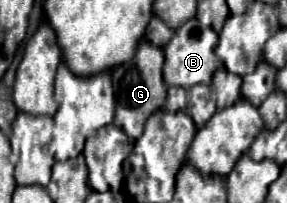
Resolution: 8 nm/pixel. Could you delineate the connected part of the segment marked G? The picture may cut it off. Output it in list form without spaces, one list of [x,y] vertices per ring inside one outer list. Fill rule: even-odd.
[[[142,41],[136,55],[126,63],[112,69],[112,81],[114,81],[114,97],[116,97],[116,115],[114,125],[120,127],[130,139],[138,139],[142,135],[146,119],[164,107],[166,101],[166,85],[162,81],[162,65],[164,65],[164,53],[160,47],[150,45],[148,41]]]

